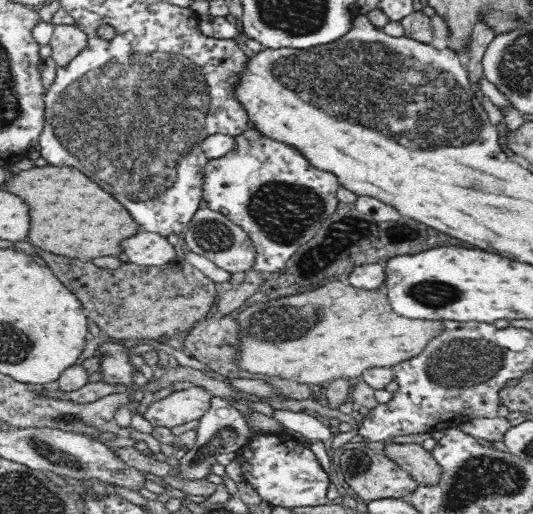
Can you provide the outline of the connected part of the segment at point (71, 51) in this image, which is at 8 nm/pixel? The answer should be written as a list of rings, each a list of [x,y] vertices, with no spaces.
[[[53,24],[54,30],[48,42],[51,59],[56,67],[67,67],[87,45],[88,35],[74,24]]]

